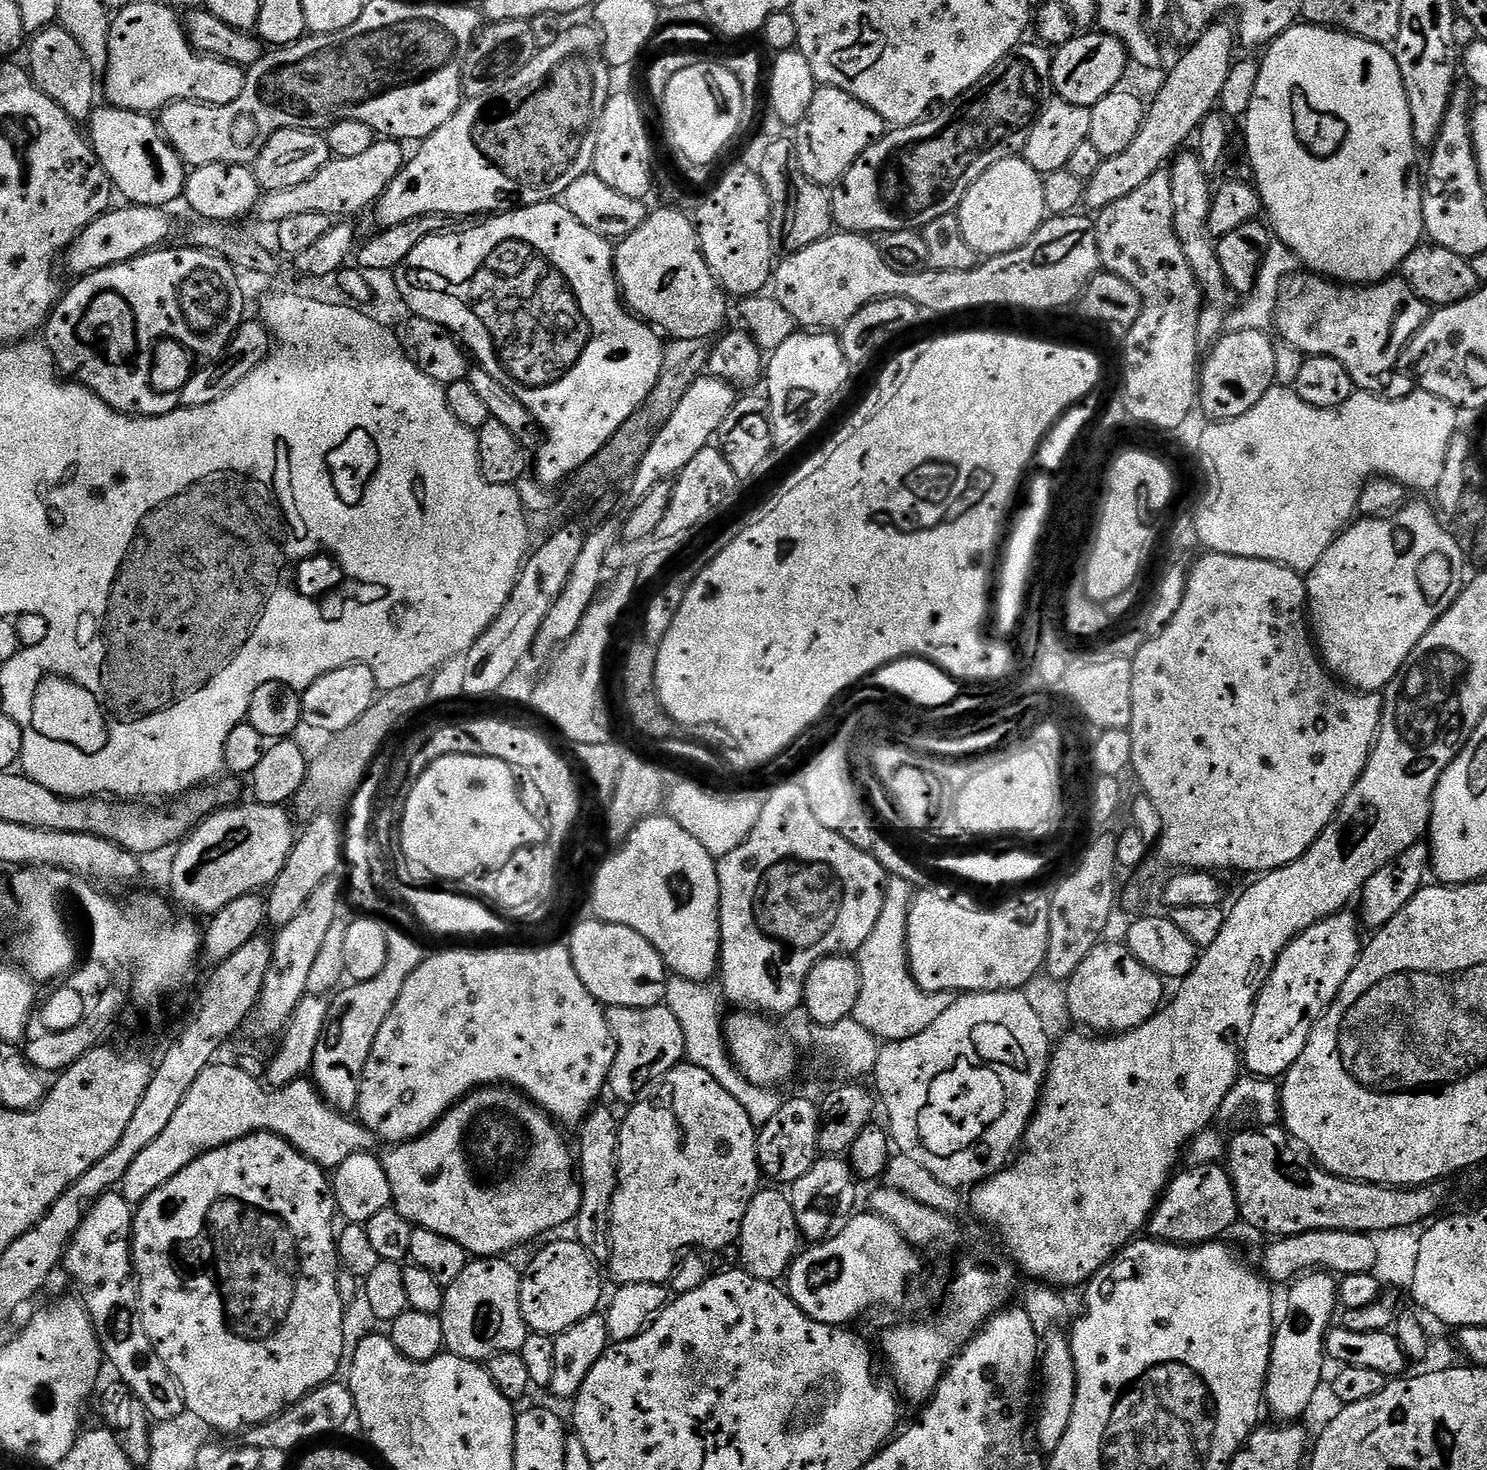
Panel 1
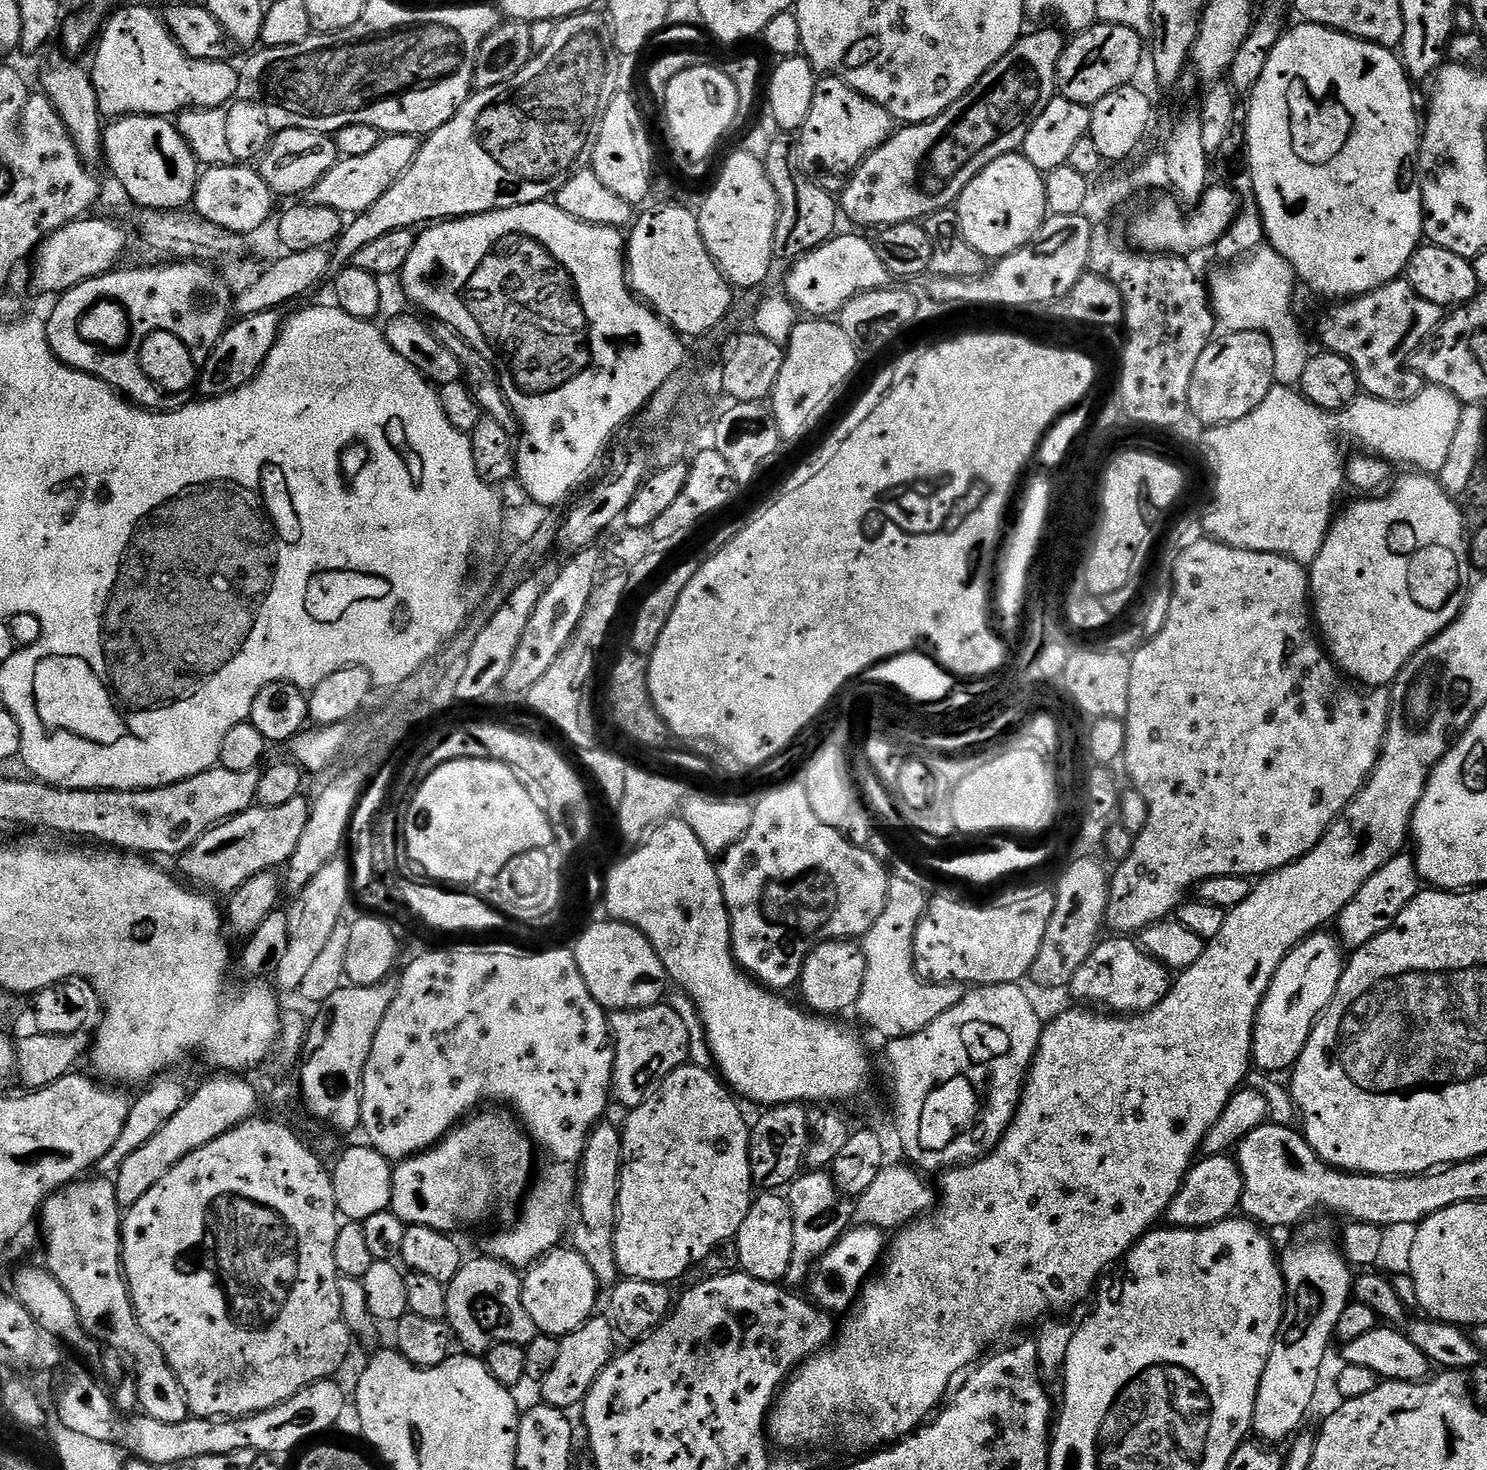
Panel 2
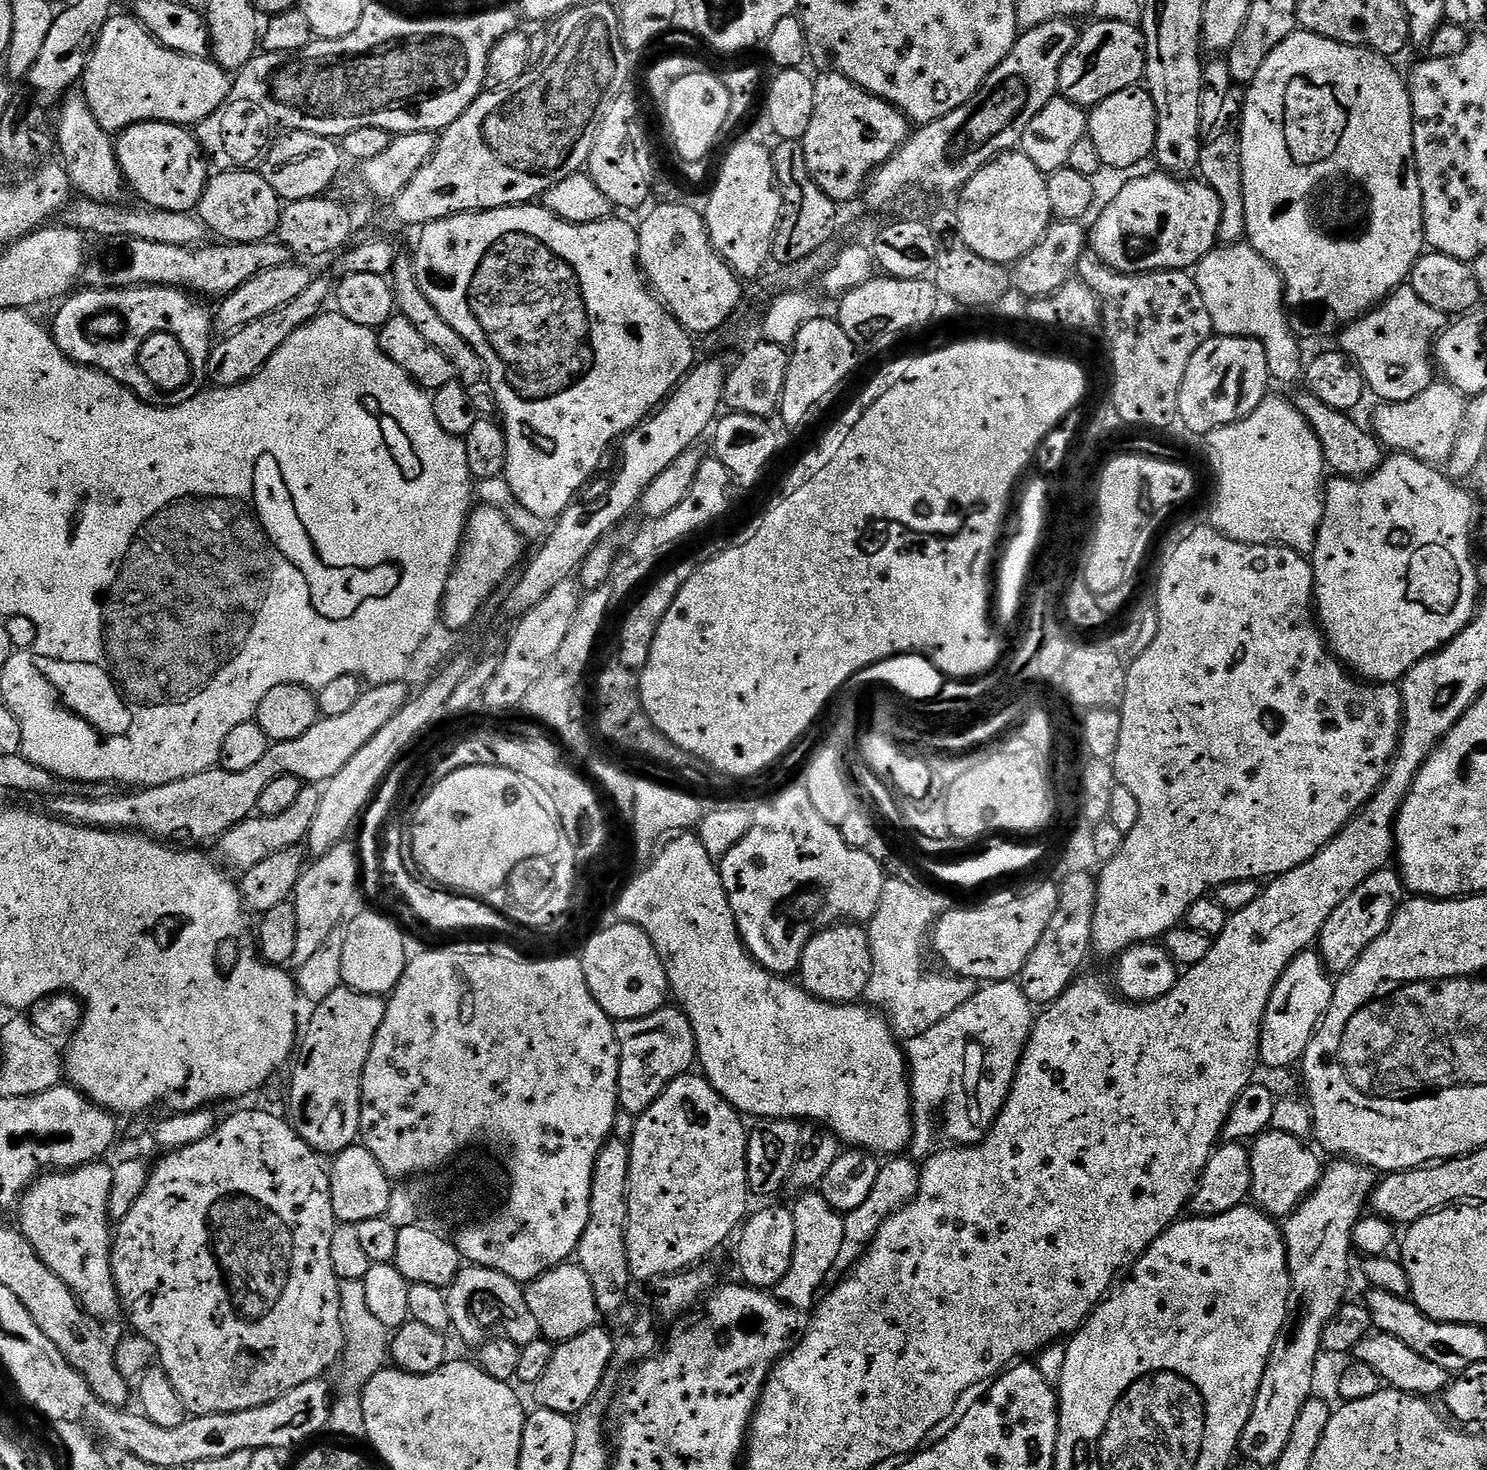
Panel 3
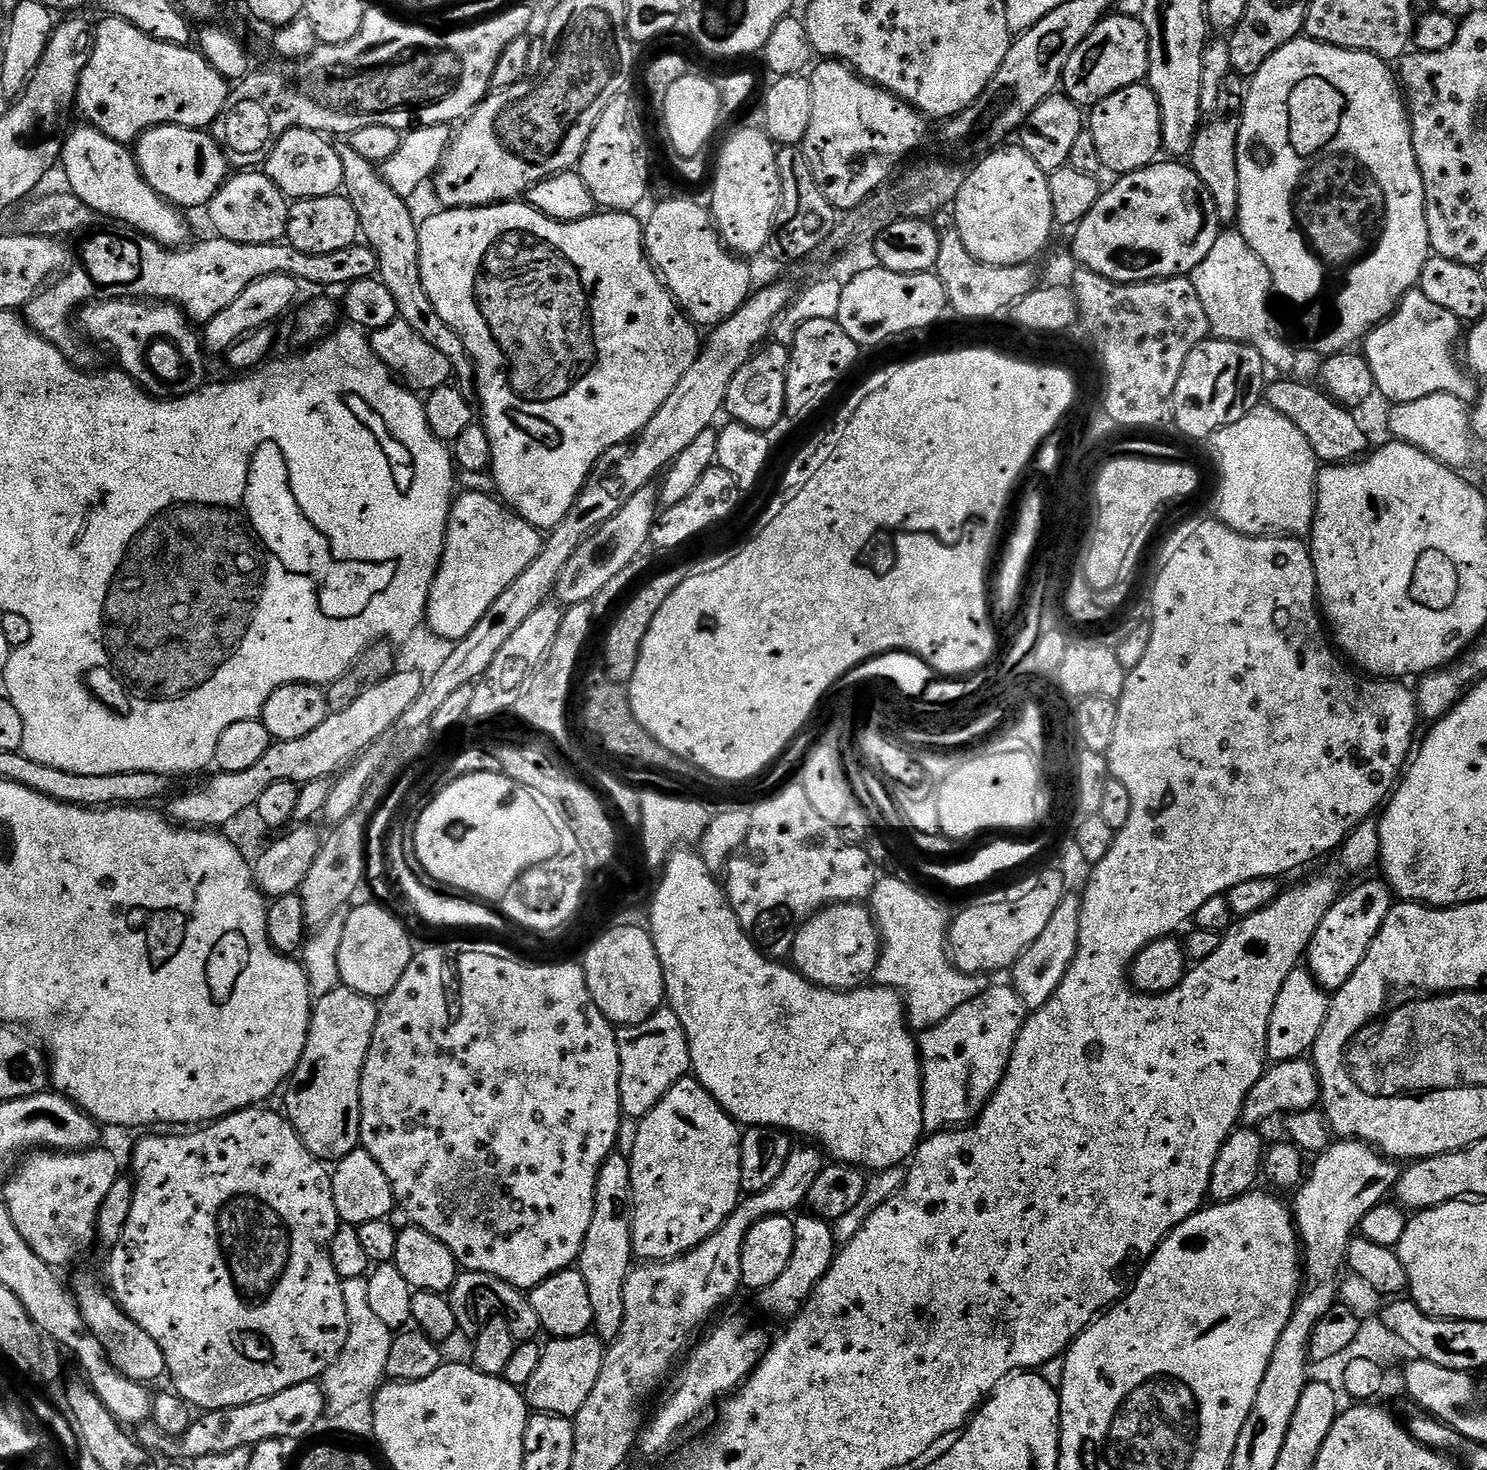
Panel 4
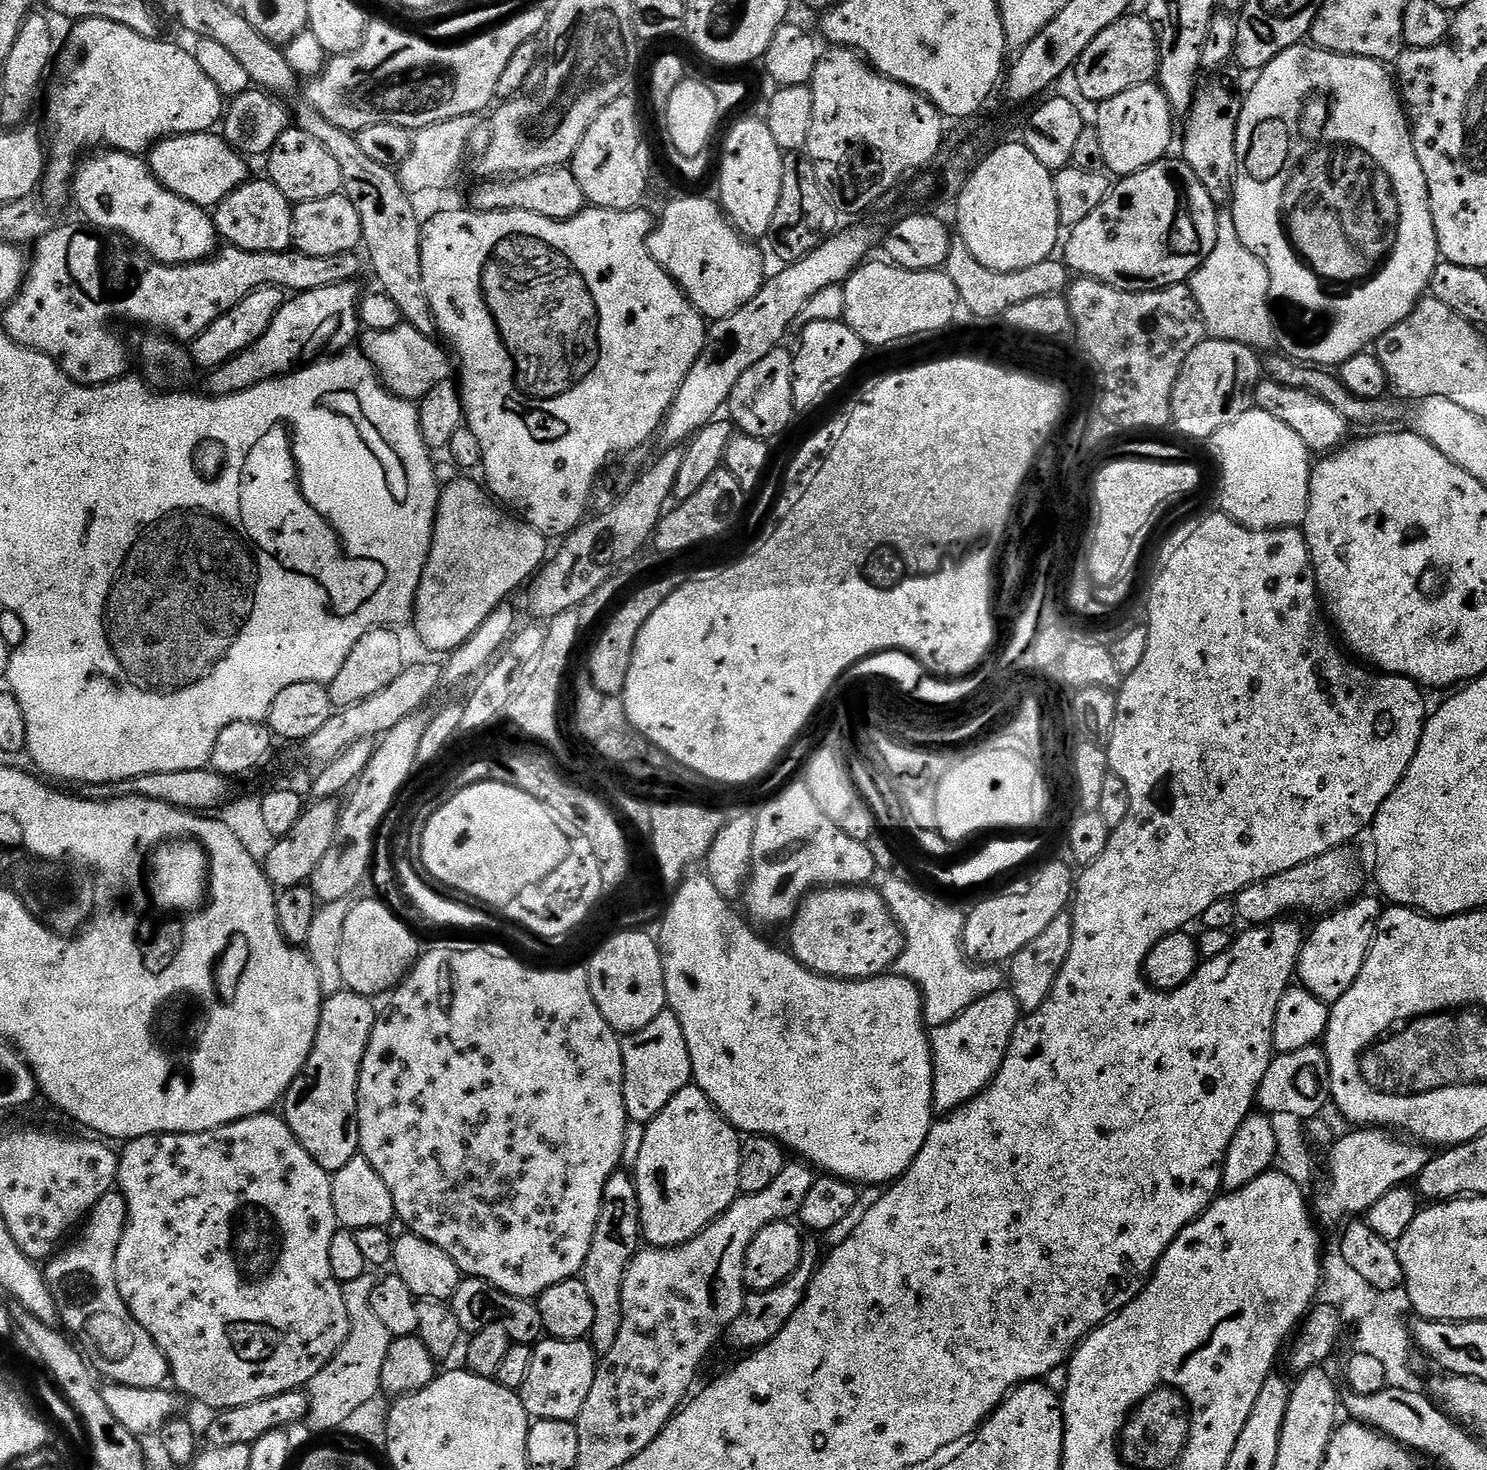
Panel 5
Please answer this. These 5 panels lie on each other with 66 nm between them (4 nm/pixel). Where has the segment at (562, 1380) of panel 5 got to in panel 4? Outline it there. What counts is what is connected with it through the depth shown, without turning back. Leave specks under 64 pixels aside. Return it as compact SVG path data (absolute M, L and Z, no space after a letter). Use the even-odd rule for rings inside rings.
M585 1334L561 1340L552 1338L547 1342L548 1345L543 1345L534 1378L530 1378L523 1389L524 1399L533 1413L575 1418L578 1410L582 1410L586 1398L590 1398L590 1390L594 1390L598 1374L602 1374L605 1341L595 1334Z

